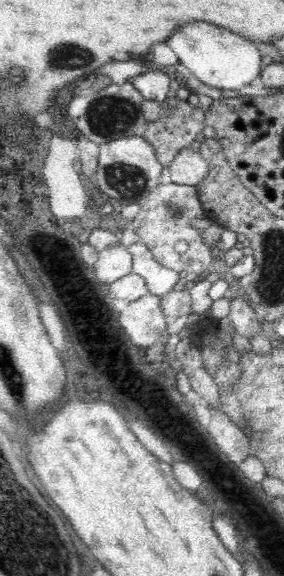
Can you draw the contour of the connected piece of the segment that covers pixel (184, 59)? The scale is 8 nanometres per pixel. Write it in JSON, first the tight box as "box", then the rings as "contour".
{"box":[166,21,264,91],"contour":[[[188,21],[166,39],[166,44],[177,54],[179,63],[189,69],[203,83],[222,89],[243,91],[264,68],[259,46],[237,33],[205,21]]]}

